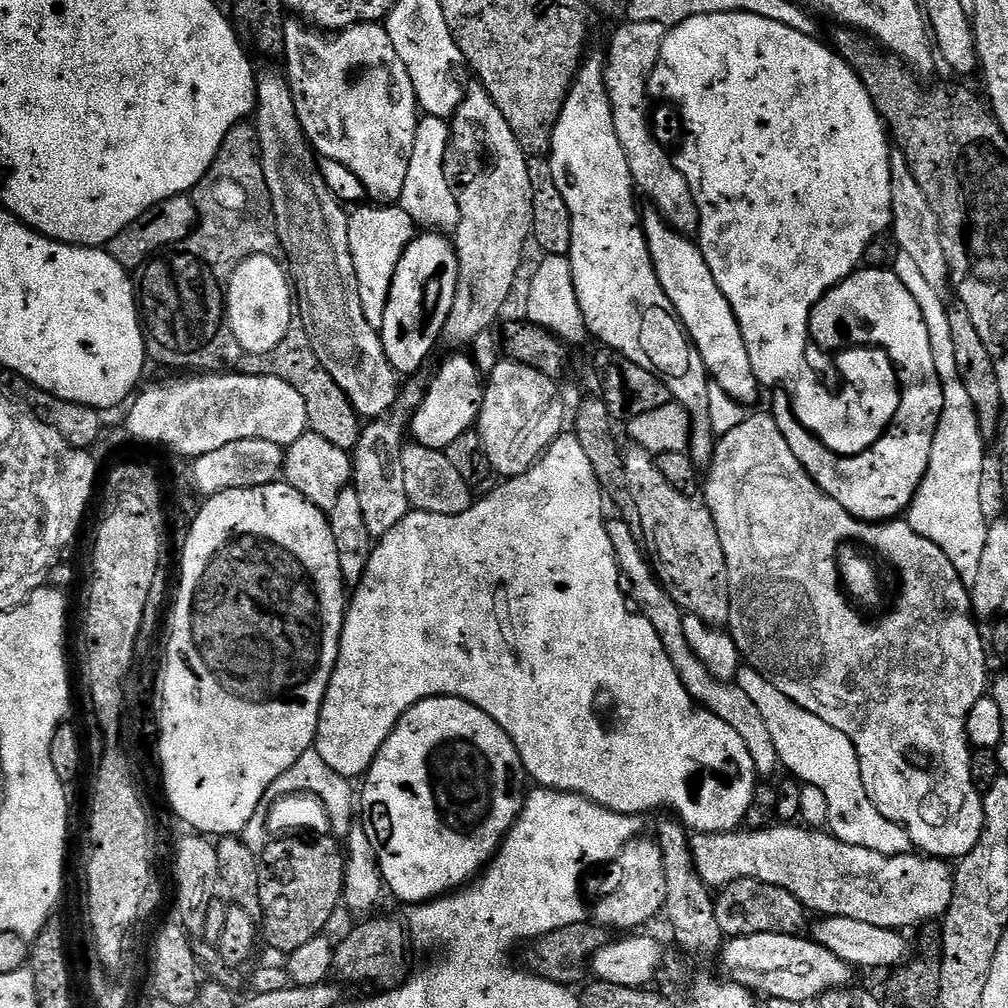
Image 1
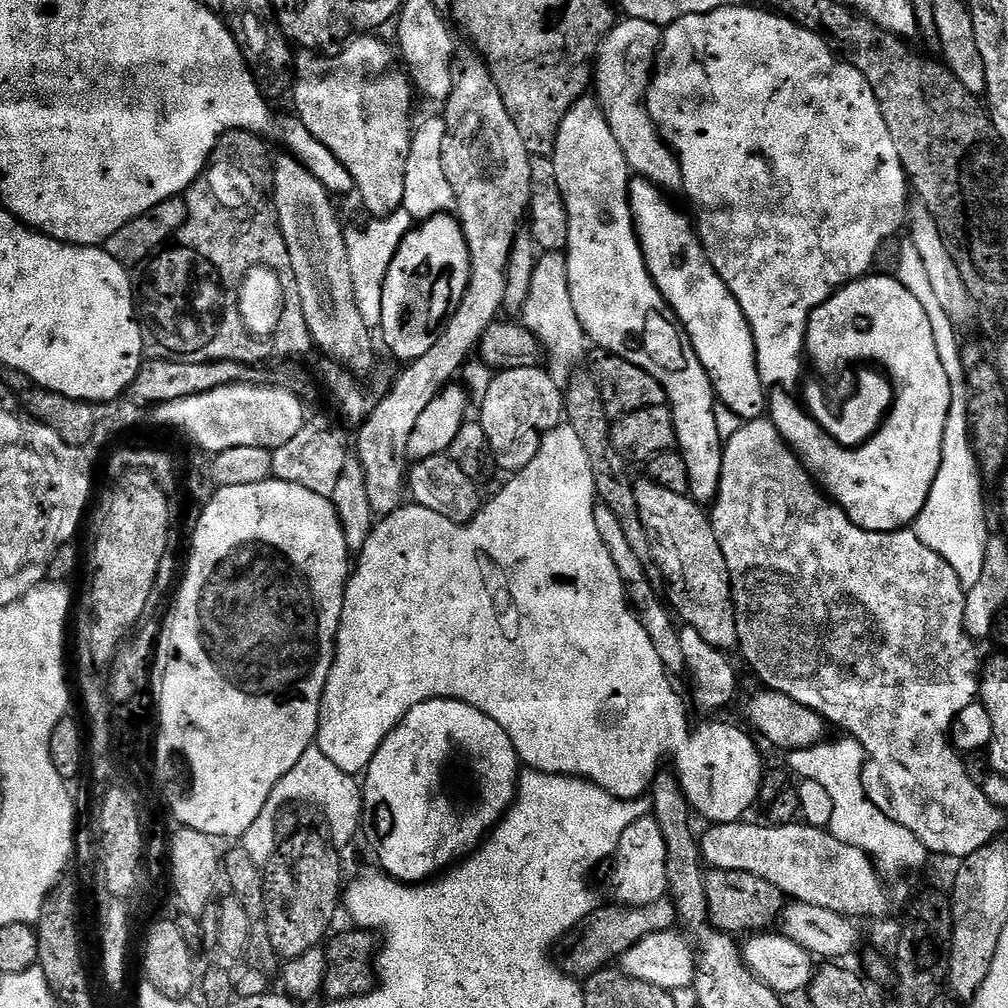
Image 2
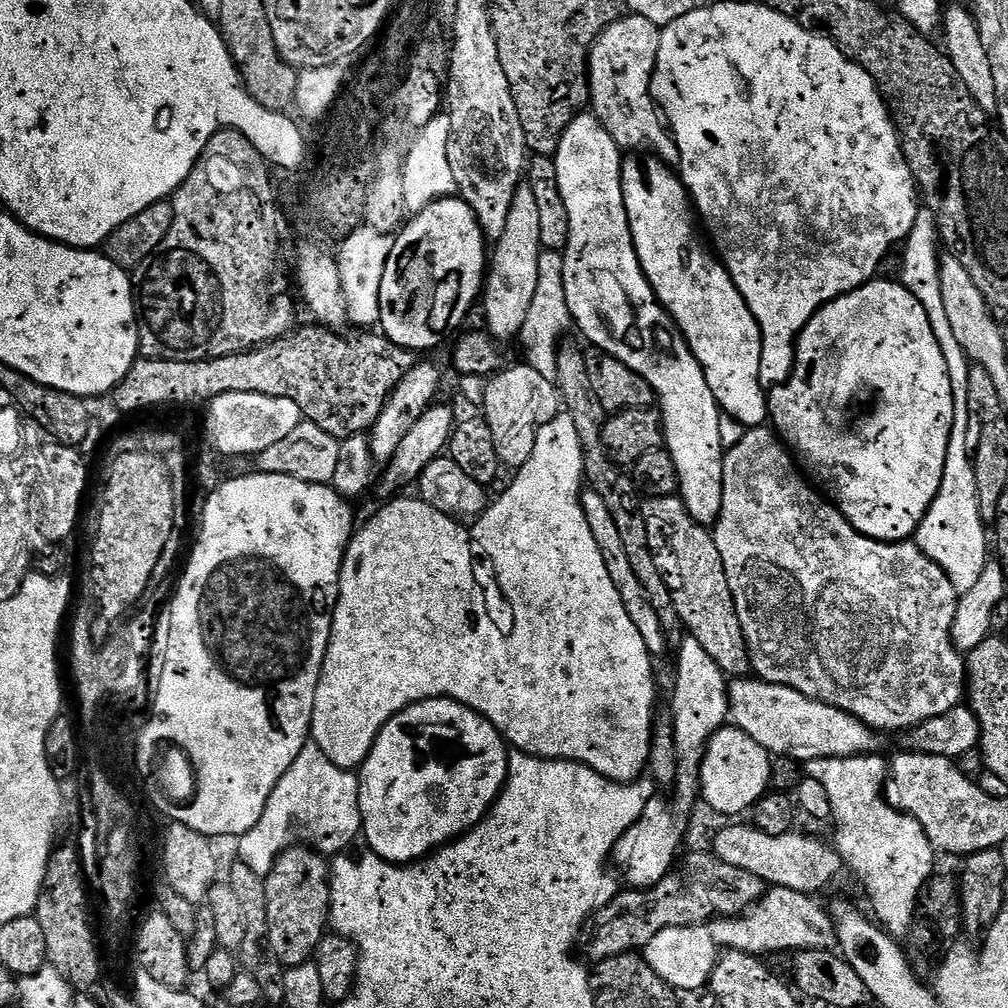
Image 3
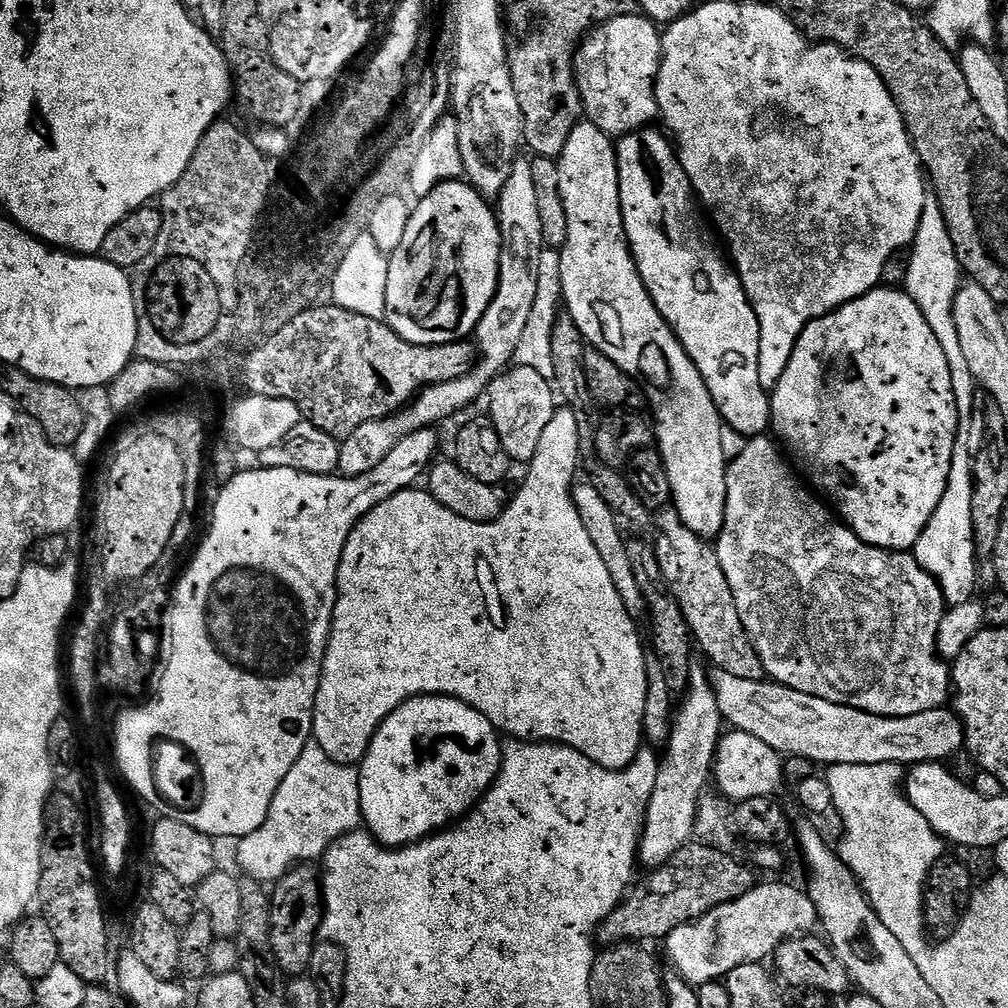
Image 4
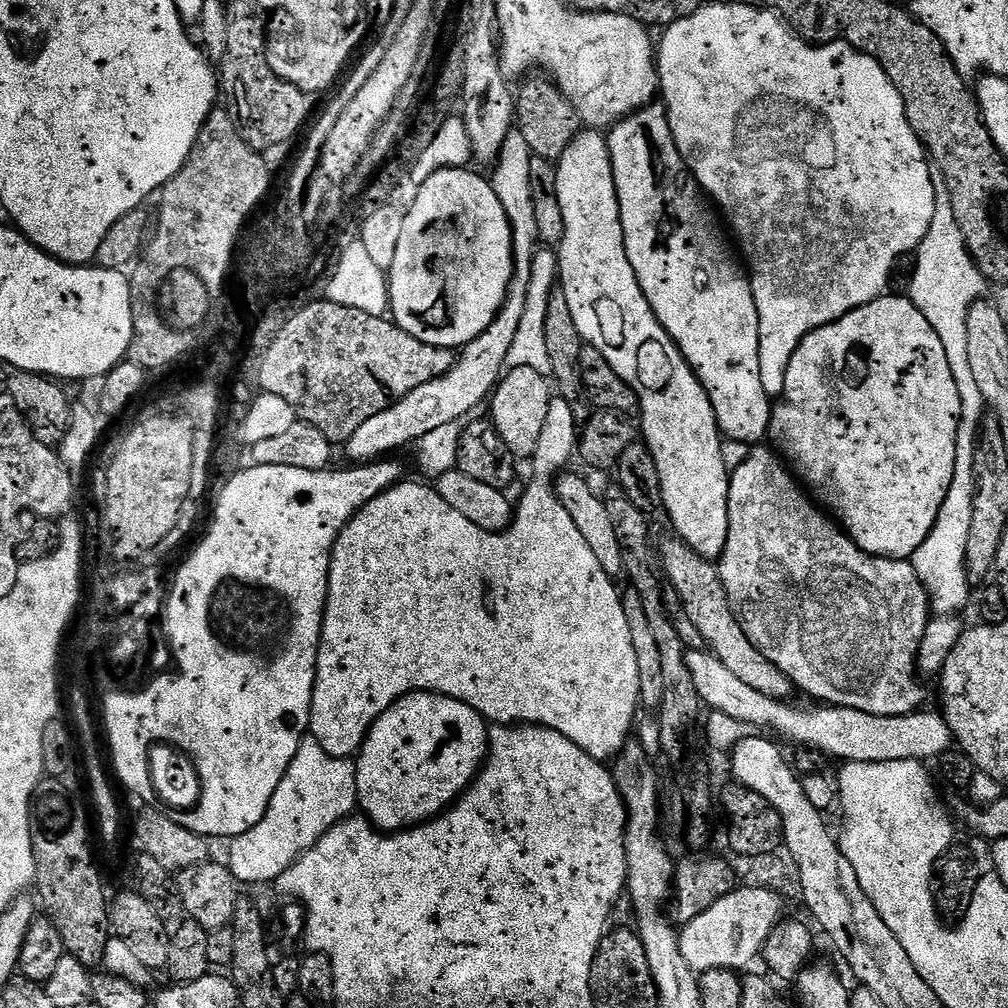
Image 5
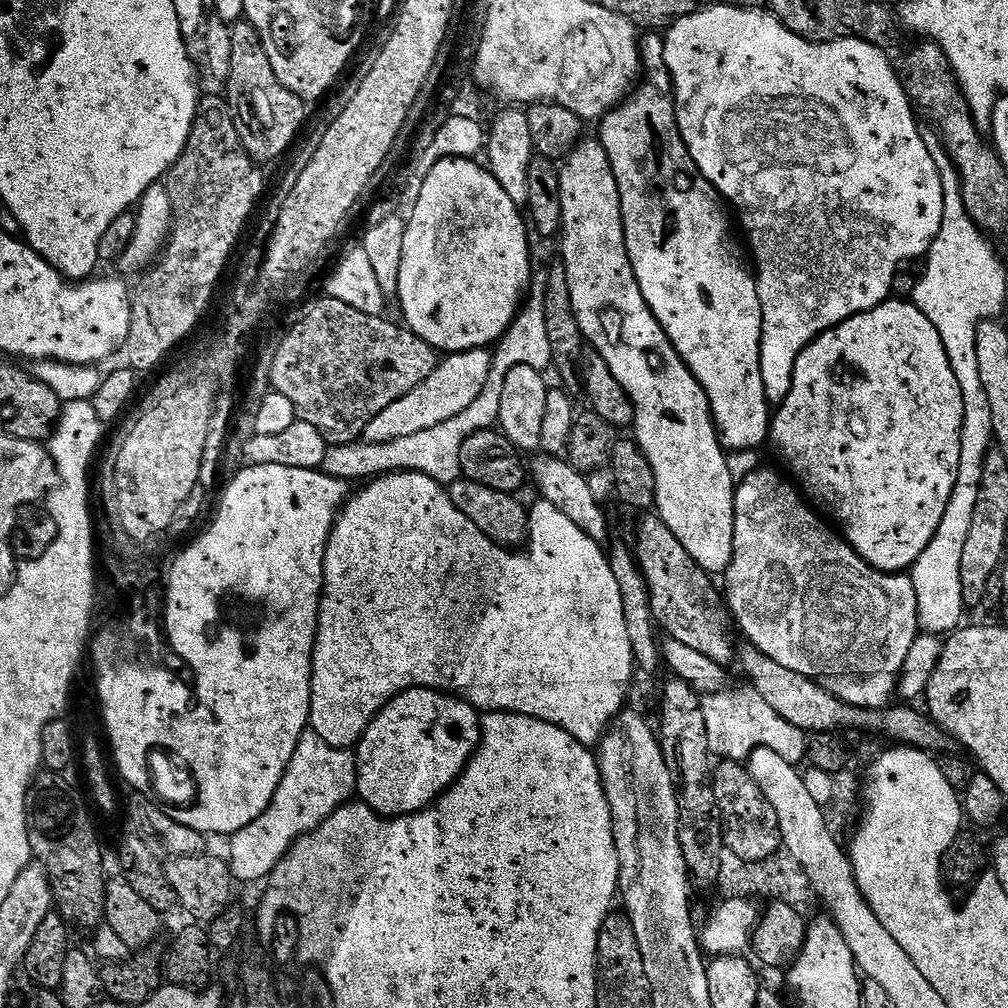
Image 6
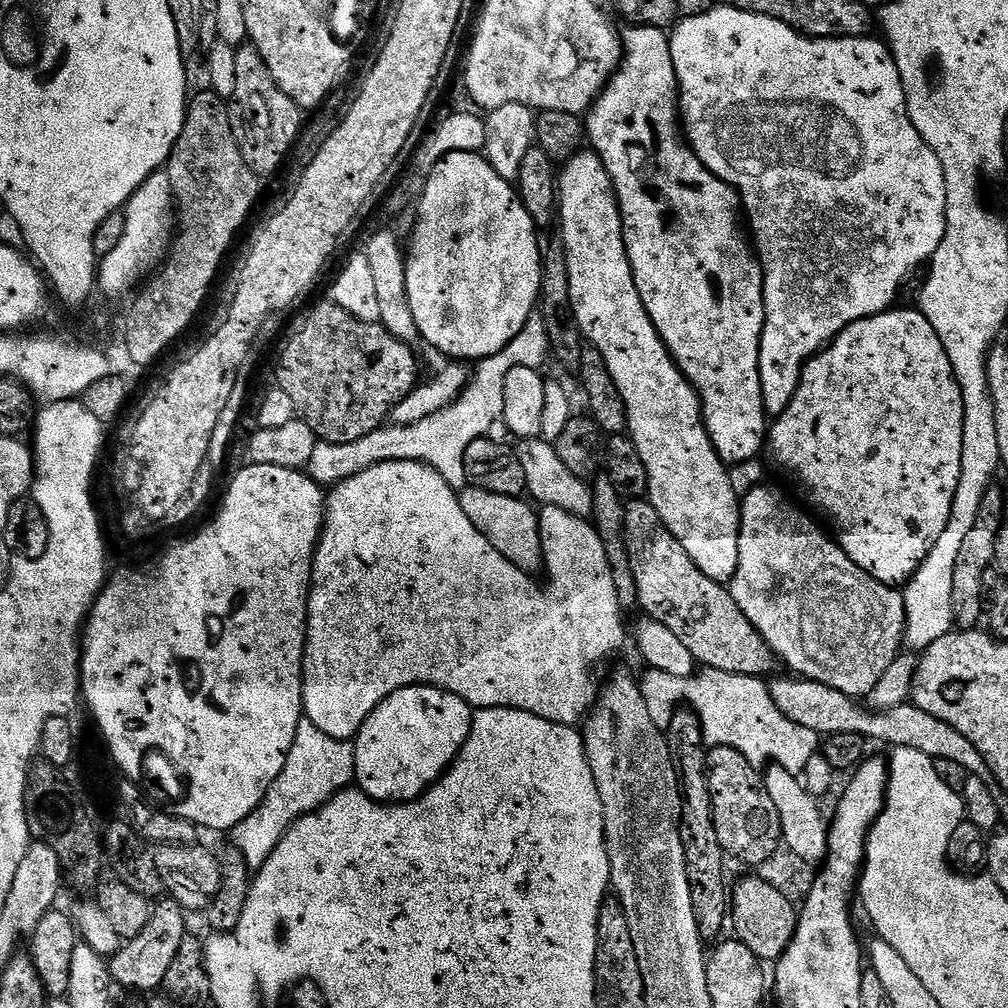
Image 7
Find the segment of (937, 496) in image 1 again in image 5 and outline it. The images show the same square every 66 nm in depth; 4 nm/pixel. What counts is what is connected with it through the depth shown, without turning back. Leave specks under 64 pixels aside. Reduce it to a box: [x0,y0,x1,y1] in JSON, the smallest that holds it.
[910,183,986,616]

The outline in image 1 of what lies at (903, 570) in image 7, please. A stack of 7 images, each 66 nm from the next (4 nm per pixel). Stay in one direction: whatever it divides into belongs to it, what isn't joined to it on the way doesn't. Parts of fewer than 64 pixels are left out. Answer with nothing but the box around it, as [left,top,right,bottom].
[770,266,943,522]

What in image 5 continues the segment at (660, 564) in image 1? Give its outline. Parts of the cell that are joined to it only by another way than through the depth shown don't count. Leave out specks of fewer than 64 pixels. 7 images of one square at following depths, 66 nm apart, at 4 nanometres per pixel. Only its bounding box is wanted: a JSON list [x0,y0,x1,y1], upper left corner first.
[658,538,794,701]

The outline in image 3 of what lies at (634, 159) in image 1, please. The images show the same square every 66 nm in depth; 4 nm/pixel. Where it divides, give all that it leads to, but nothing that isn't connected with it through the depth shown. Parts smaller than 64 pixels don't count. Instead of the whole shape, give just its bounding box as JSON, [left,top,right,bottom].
[588,14,680,166]

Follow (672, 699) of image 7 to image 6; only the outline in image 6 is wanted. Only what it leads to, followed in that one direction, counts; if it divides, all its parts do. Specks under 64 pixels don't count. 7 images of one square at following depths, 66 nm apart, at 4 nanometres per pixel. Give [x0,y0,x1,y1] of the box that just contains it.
[703,686,809,765]

